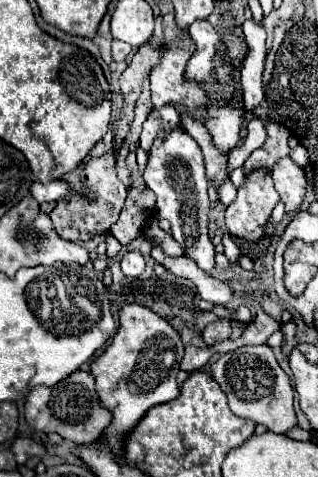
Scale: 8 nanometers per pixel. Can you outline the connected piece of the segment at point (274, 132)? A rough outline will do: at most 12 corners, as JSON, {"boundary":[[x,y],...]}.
{"boundary":[[267,123],[267,143],[245,161],[245,173],[289,155],[289,131]]}

